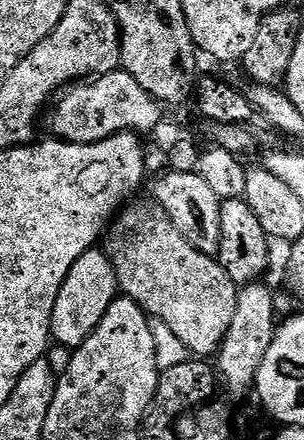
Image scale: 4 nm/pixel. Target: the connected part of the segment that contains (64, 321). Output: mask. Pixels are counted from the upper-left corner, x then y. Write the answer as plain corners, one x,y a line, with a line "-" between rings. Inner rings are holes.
96,247
89,250
69,271
65,283
59,292
55,304
54,317
51,320
51,336
57,342
70,347
78,347
89,334
101,323
105,311
115,301
121,289
121,278
115,271
110,256

